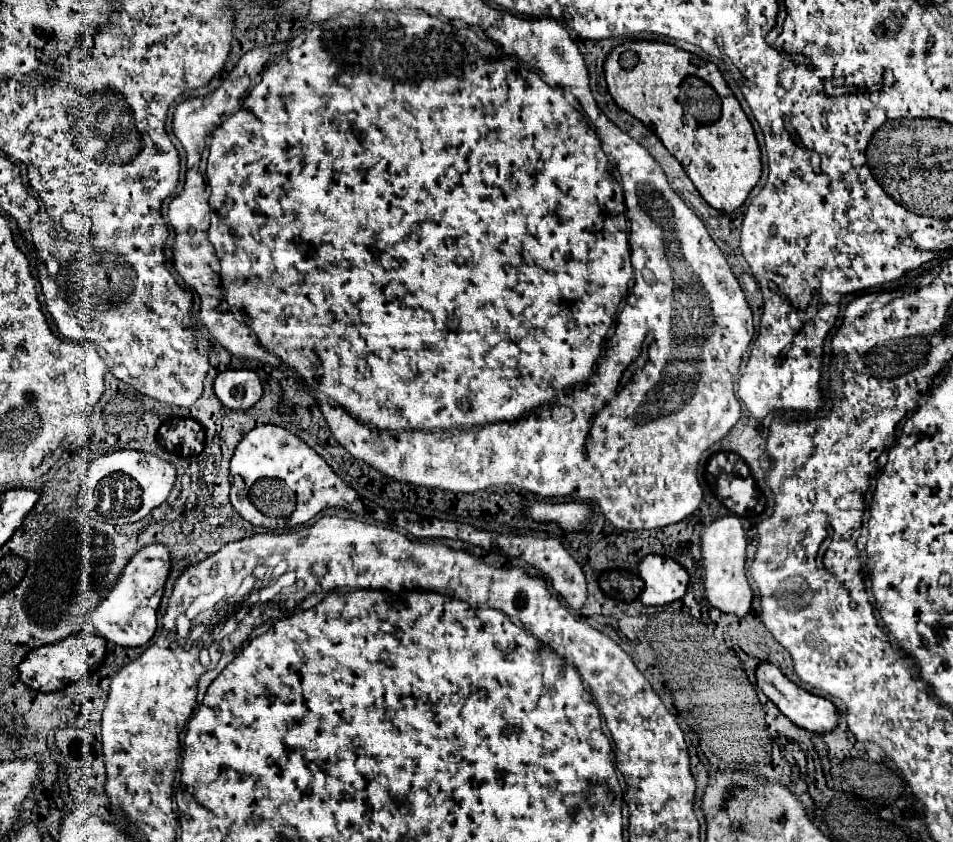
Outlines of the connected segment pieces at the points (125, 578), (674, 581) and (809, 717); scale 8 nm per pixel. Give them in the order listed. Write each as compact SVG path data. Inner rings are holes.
M149 544L141 548L125 566L125 570L119 574L115 586L111 586L103 594L101 602L93 608L89 616L99 636L123 648L145 646L157 628L157 608L161 602L169 568L171 568L171 558L169 558L169 550L163 544L159 546Z
M651 554L639 562L639 574L645 582L641 602L647 606L663 606L685 596L689 574L673 558Z
M761 662L759 668L757 668L757 684L759 688L765 692L765 696L793 722L797 724L799 728L805 728L809 732L817 732L817 734L823 734L823 732L833 732L839 724L839 710L835 708L835 704L827 698L821 698L821 696L815 696L803 688L799 688L797 684L793 684L789 678L785 678L781 674L781 670L769 662Z

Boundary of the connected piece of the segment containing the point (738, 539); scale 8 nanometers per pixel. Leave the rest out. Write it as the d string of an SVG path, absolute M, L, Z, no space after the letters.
M723 516L709 524L701 536L703 548L703 568L705 568L705 592L707 600L725 614L735 614L739 618L747 616L753 602L753 590L745 576L745 530L737 516Z

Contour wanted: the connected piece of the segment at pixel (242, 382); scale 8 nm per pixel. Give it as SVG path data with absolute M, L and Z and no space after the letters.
M225 370L215 378L217 398L233 410L247 410L261 398L261 380L253 370Z

